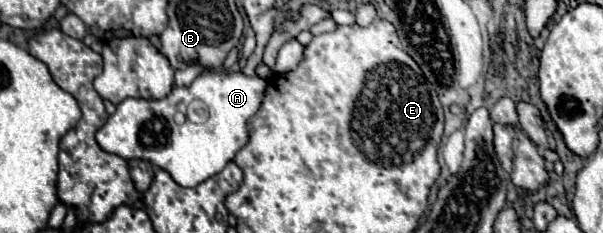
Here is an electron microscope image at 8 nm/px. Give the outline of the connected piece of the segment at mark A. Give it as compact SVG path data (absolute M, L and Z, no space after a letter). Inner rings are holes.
M206 69L192 85L174 87L162 99L126 99L116 107L116 113L96 133L98 145L106 153L120 155L124 159L146 159L152 165L168 171L172 179L182 187L196 187L204 179L220 173L230 163L236 151L246 145L246 123L260 109L264 99L266 81L260 77L248 77L242 71L222 73ZM200 99L208 105L208 121L198 125L192 121L176 123L176 113L182 105Z

